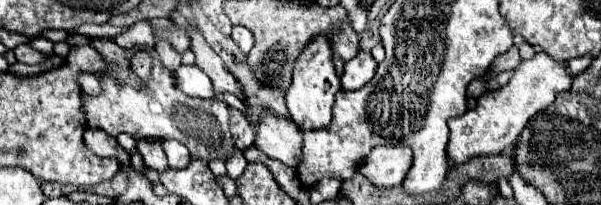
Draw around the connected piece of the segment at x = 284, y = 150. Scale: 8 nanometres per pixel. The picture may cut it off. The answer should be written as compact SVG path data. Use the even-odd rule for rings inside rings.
M266 114L256 128L256 148L286 166L298 168L302 164L302 134L290 118Z

